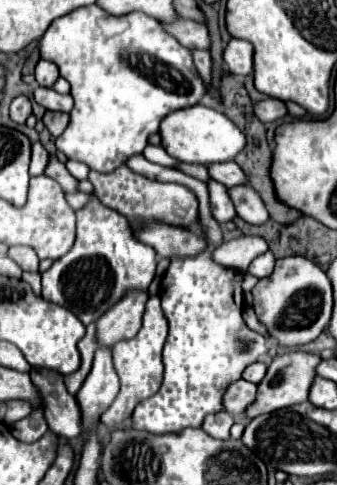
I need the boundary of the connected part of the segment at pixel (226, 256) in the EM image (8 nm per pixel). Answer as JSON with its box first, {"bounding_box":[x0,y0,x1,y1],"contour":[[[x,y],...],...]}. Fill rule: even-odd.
{"bounding_box":[212,235,268,271],"contour":[[[240,235],[232,241],[224,241],[212,251],[212,261],[236,271],[246,271],[248,265],[262,253],[268,251],[268,245],[262,237]]]}

